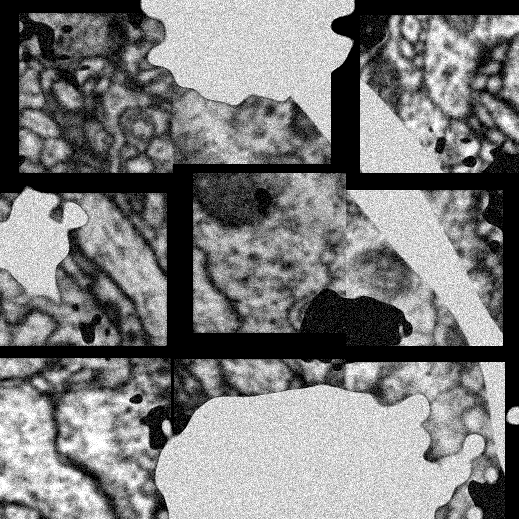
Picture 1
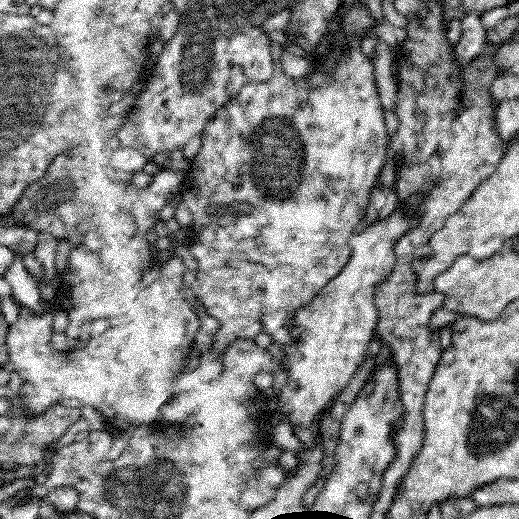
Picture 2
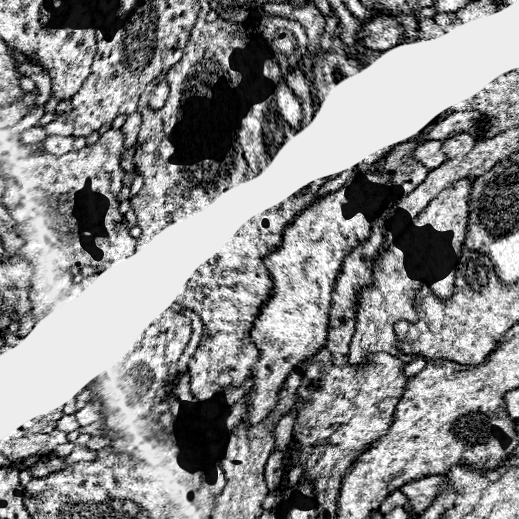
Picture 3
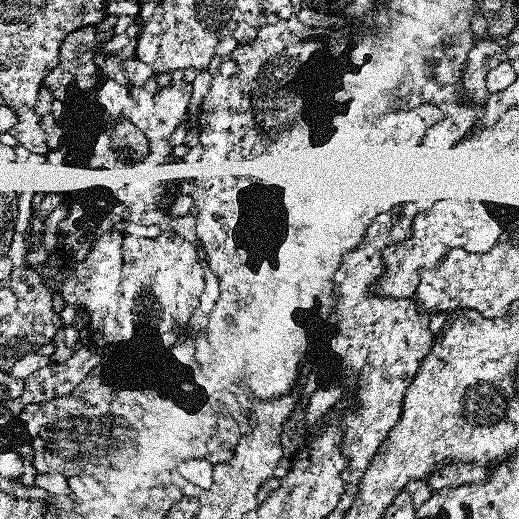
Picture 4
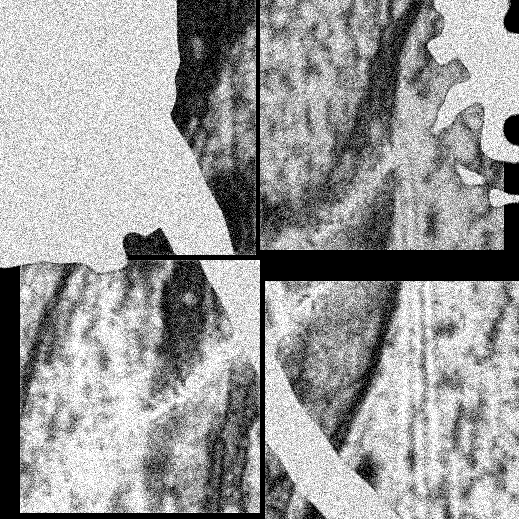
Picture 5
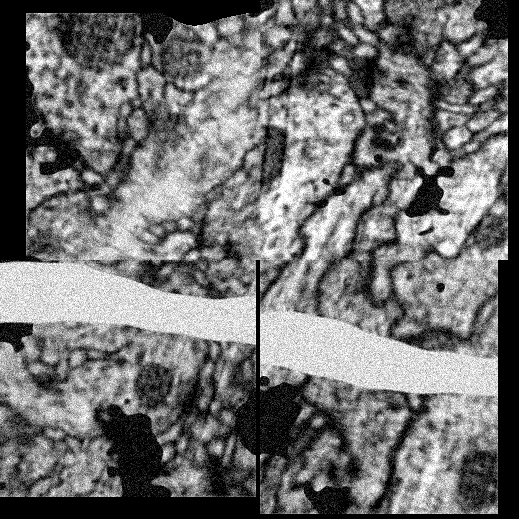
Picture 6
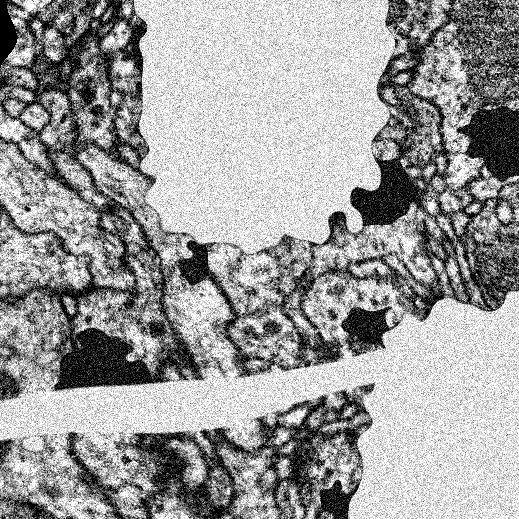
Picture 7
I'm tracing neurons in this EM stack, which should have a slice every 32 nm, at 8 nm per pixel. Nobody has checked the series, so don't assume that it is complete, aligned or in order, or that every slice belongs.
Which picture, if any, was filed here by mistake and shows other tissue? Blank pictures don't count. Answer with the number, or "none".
5

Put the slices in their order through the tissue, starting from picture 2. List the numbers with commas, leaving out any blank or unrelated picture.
2, 6, 4, 7, 3, 1

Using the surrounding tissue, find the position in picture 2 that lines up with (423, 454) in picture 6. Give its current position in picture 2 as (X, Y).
(444, 393)

